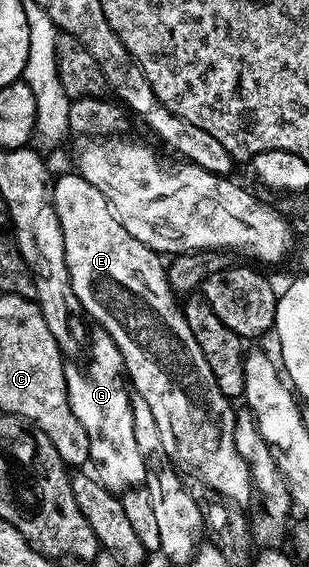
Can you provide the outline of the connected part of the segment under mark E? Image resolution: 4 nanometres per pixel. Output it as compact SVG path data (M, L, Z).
M77 171L69 172L64 174L59 181L57 178L53 182L52 192L56 215L60 219L60 231L64 231L64 259L68 263L68 275L71 277L72 289L82 304L83 314L91 322L94 320L93 324L97 328L108 331L108 335L112 335L116 347L120 347L120 351L124 355L129 384L132 386L133 392L142 397L144 403L148 403L148 408L152 411L153 417L156 418L156 427L160 427L160 443L166 454L170 456L170 460L175 463L182 460L188 468L198 472L197 476L205 485L212 487L215 494L221 495L227 502L239 507L246 507L250 497L252 501L255 496L255 491L254 484L250 481L248 463L244 463L244 459L240 457L240 451L236 451L236 443L234 442L234 414L236 409L235 406L230 406L233 405L231 398L226 397L224 391L220 391L220 387L216 383L216 375L212 375L212 367L208 367L208 359L204 359L204 351L200 351L200 343L196 343L196 335L192 335L192 327L188 327L183 306L169 285L168 278L166 278L167 266L164 264L163 258L144 243L140 243L140 239L136 239L132 235L128 235L128 231L124 231L124 227L114 216L114 210L107 205L106 197L100 191L96 191L96 187L92 187L92 183L88 183L88 179L81 177Z

